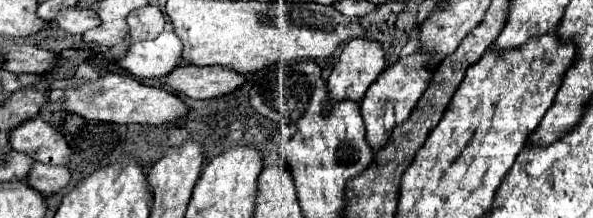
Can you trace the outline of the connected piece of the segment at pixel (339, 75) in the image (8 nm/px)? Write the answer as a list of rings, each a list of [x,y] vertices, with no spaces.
[[[357,37],[345,43],[331,75],[327,77],[333,101],[361,101],[369,85],[385,69],[385,51],[379,41]]]

